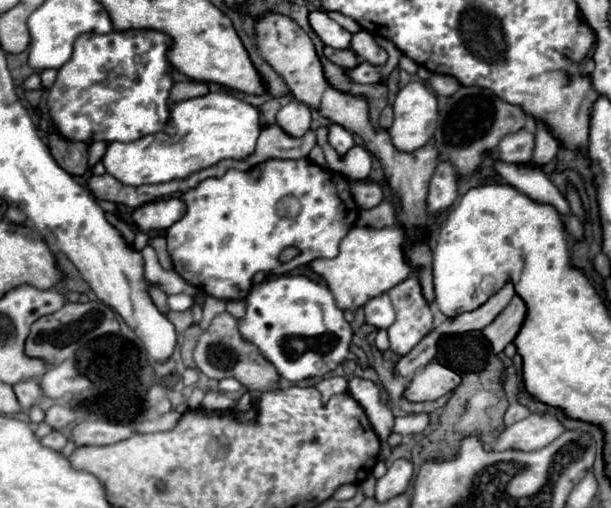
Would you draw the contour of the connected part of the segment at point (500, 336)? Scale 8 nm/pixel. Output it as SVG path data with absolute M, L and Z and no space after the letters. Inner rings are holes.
M513 296L509 306L483 330L483 334L489 336L495 354L501 354L503 348L515 340L515 336L523 326L525 314L527 314L525 302L519 296Z

